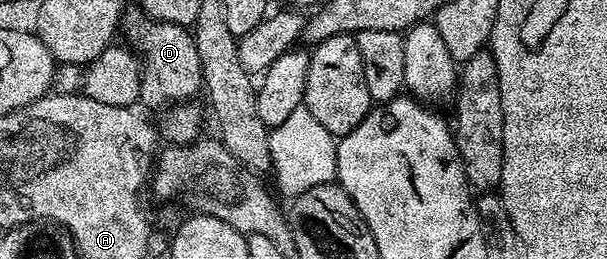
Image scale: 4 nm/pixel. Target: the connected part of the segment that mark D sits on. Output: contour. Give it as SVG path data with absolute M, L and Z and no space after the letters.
M149 20L146 23L138 28L135 45L136 53L143 59L140 101L149 106L165 106L168 102L185 104L195 99L197 93L202 93L203 79L199 48L192 33L184 26L167 22Z

